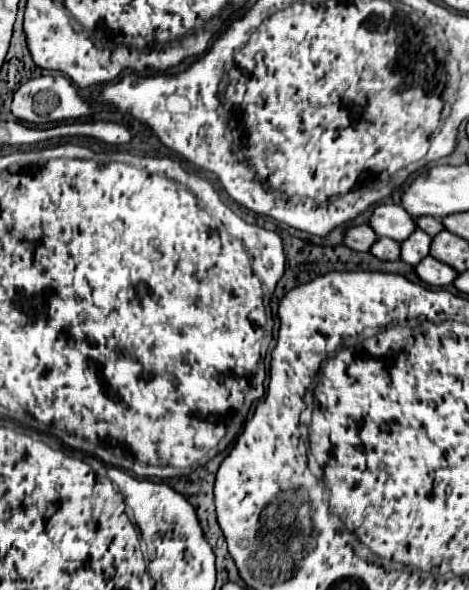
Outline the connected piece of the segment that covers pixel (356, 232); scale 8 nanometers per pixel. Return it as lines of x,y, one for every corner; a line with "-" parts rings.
359,224
347,230
345,244
357,252
369,252
371,244
375,244
379,236
375,236
375,230
369,224

